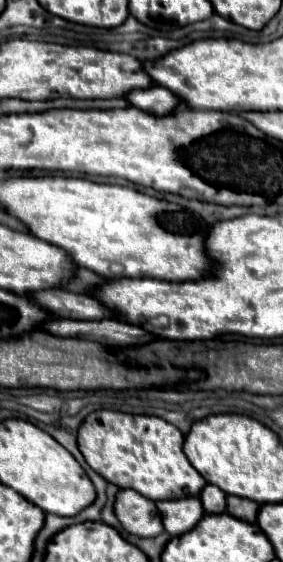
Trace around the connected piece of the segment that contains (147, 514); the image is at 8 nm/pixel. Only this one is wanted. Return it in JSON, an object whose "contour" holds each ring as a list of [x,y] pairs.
{"contour":[[[120,489],[114,503],[116,517],[128,533],[140,537],[156,537],[164,531],[160,523],[160,513],[156,511],[156,503],[144,499],[140,493],[130,489]]]}

